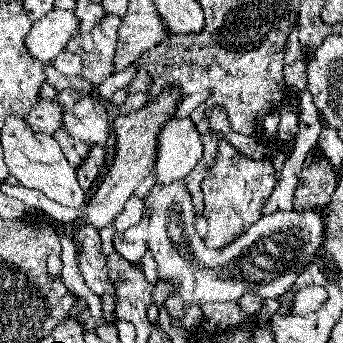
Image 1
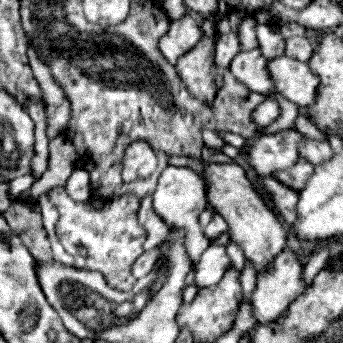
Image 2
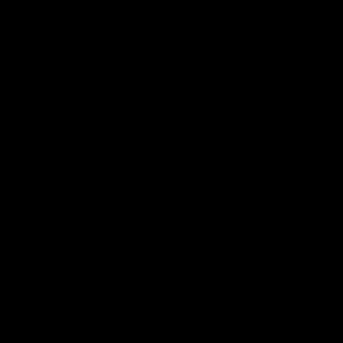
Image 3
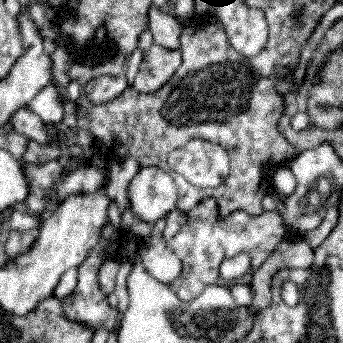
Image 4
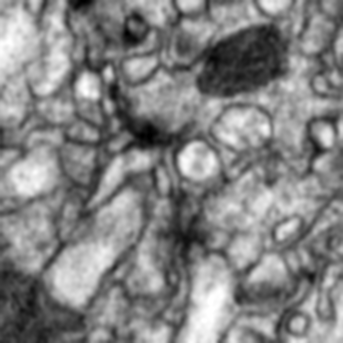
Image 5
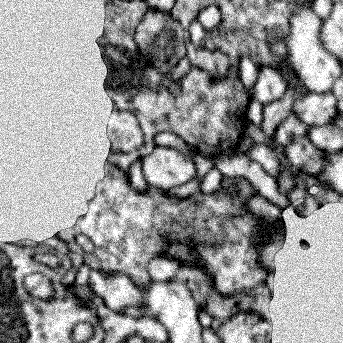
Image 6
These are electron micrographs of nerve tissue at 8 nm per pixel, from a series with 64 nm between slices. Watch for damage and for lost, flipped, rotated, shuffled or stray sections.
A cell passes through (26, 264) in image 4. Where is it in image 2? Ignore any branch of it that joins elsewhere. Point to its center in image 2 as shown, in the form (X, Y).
(232, 197)

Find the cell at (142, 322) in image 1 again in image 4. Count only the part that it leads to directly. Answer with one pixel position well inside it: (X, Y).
(87, 305)

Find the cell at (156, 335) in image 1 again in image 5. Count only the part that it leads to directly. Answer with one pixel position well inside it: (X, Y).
(143, 342)

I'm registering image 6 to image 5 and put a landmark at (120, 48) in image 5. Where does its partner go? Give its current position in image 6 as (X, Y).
(229, 39)

